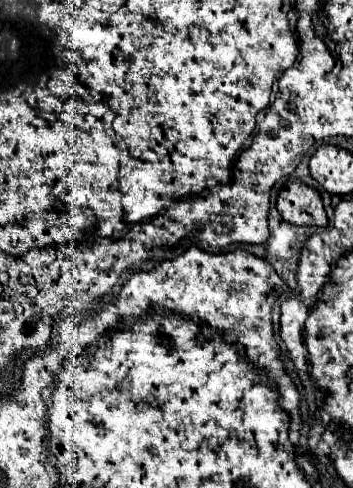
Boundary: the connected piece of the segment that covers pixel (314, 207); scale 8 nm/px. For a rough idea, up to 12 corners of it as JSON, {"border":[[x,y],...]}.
{"border":[[288,181],[276,207],[292,225],[326,227],[320,193]]}

